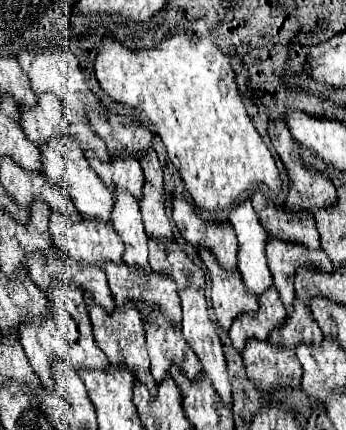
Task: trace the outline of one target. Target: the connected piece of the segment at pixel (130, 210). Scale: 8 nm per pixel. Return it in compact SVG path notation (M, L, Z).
M115 191L115 215L113 227L121 235L125 243L125 263L141 269L145 275L151 273L151 265L147 261L147 243L149 237L145 233L143 217L139 213L139 201L133 199L127 191Z

